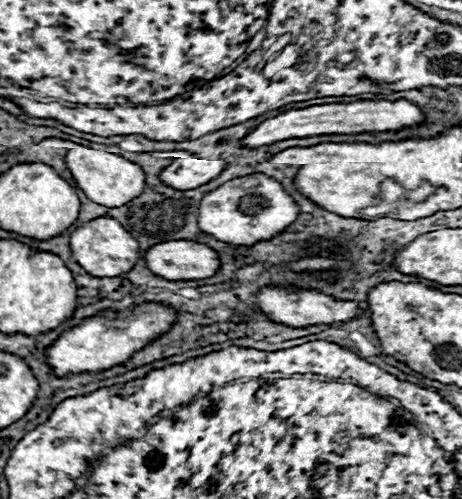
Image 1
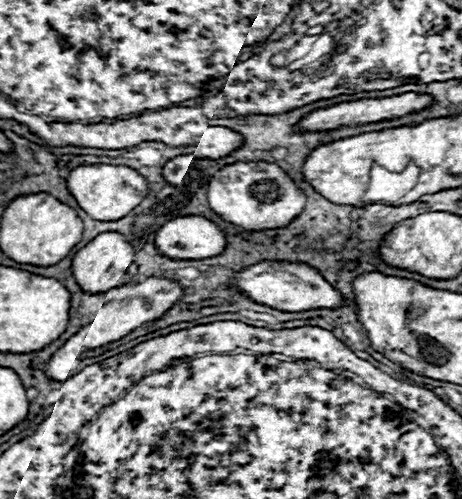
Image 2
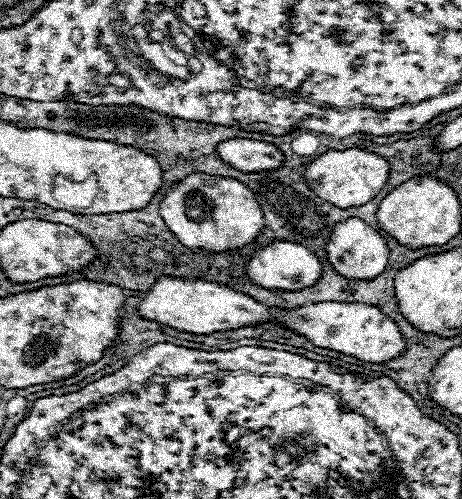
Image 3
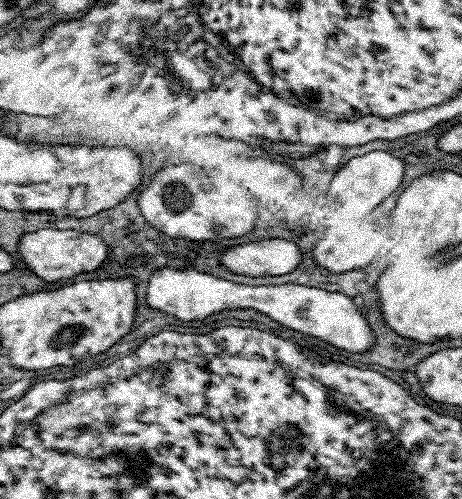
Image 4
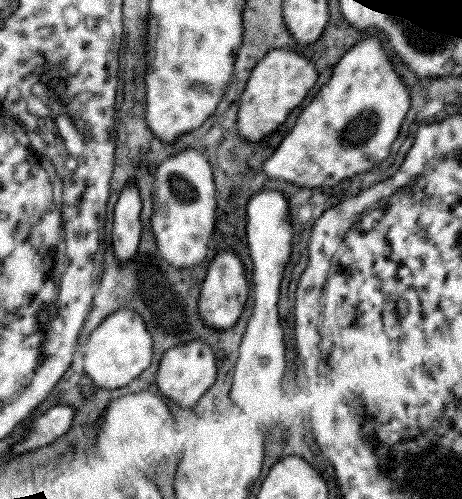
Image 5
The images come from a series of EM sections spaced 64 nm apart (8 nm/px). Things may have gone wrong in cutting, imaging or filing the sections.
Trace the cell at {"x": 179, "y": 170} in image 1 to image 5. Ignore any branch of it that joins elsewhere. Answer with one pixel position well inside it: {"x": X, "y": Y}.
{"x": 126, "y": 233}

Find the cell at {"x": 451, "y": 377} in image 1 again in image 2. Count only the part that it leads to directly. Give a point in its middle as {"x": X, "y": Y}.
{"x": 444, "y": 338}

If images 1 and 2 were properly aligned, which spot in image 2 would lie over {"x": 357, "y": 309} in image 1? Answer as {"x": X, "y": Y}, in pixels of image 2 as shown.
{"x": 351, "y": 300}

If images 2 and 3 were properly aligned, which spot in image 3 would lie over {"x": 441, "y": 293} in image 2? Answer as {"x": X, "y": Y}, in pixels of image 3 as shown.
{"x": 18, "y": 297}

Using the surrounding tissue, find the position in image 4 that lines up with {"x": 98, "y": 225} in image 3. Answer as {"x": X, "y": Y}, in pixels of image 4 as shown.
{"x": 97, "y": 227}

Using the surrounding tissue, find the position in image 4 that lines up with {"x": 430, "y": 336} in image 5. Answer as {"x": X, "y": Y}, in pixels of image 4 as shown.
{"x": 242, "y": 471}

